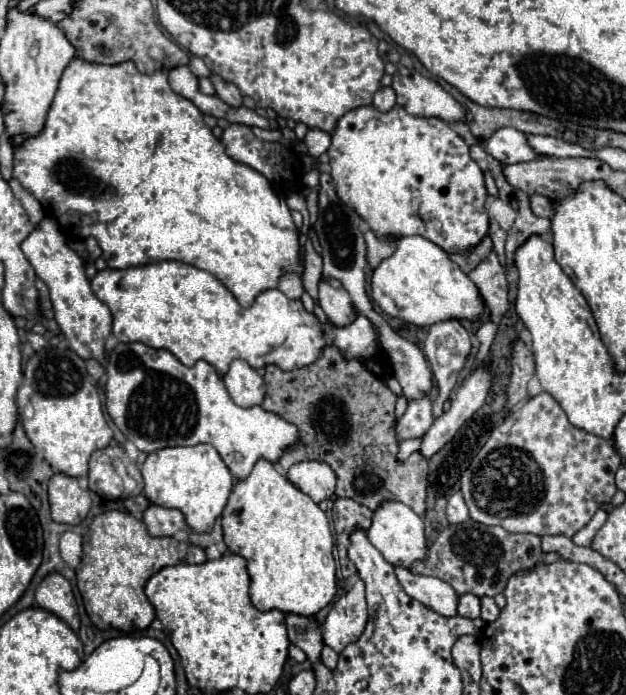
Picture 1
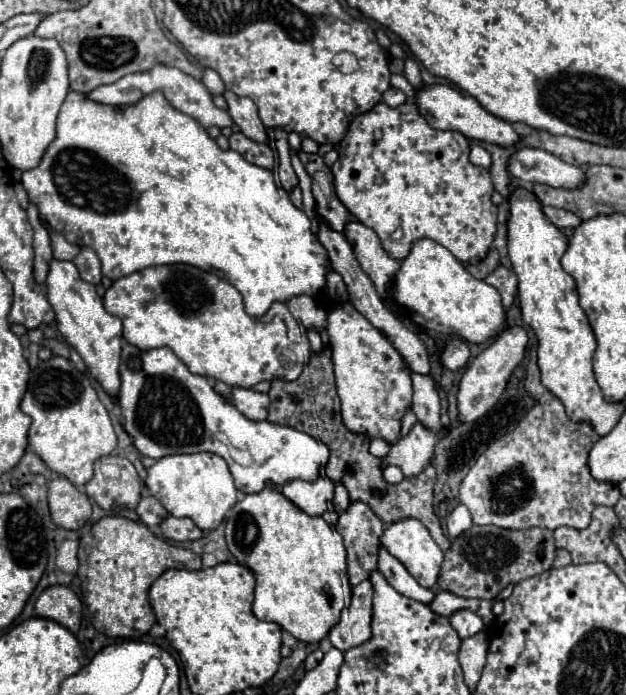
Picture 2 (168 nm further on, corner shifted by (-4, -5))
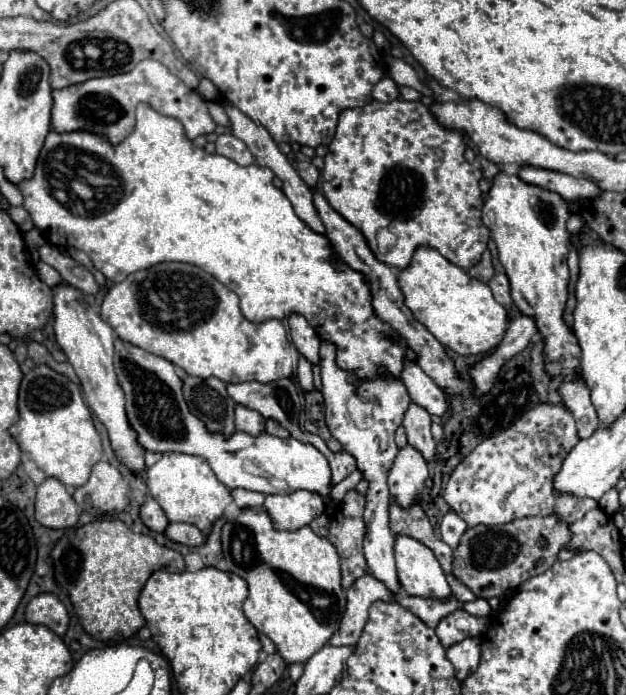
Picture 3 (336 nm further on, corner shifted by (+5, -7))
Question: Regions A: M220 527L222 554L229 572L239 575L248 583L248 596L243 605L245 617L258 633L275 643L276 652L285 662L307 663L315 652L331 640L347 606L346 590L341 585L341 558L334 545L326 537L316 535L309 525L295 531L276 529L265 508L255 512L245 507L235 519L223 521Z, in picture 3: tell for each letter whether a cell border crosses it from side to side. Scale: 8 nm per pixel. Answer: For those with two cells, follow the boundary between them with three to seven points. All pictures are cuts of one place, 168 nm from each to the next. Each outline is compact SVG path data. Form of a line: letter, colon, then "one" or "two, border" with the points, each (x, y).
A: one

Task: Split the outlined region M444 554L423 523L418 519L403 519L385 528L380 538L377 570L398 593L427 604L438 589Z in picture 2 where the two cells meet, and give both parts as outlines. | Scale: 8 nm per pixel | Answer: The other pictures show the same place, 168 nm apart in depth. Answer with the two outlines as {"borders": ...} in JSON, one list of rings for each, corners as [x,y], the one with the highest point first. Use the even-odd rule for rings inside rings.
{"borders":[[[[403,519],[387,526],[380,538],[379,546],[385,547],[394,557],[397,557],[419,585],[432,591],[438,589],[437,584],[445,552],[440,550],[440,547],[430,536],[428,529],[418,519]]],[[[379,546],[377,570],[384,575],[390,586],[404,597],[424,604],[431,603],[434,599],[435,591],[419,585],[416,579],[408,573],[406,567],[400,563],[400,560],[385,547]]]]}

